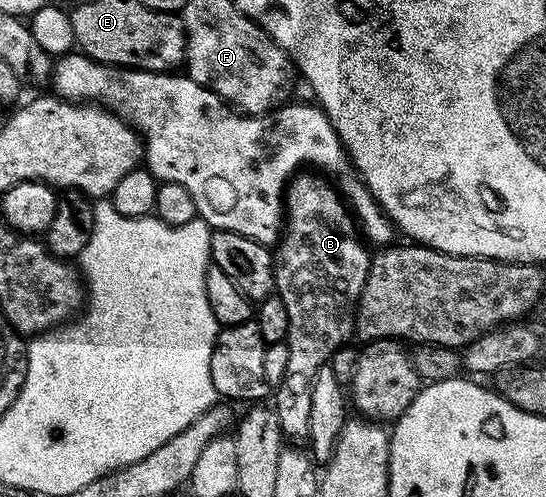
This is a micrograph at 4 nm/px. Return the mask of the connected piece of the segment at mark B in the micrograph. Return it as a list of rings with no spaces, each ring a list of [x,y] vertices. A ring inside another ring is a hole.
[[[297,173],[285,189],[282,201],[286,229],[274,250],[275,293],[282,300],[282,304],[286,304],[286,312],[290,315],[290,328],[286,339],[290,357],[286,364],[286,376],[282,376],[282,380],[274,388],[274,409],[280,421],[281,435],[285,439],[300,440],[307,439],[310,432],[312,379],[318,376],[323,366],[331,363],[332,353],[351,339],[348,337],[353,337],[356,328],[356,305],[360,302],[362,288],[366,284],[370,261],[370,250],[358,233],[357,219],[350,213],[349,207],[348,210],[344,207],[345,199],[338,193],[337,187],[328,186],[329,179],[319,173],[304,173]]]

